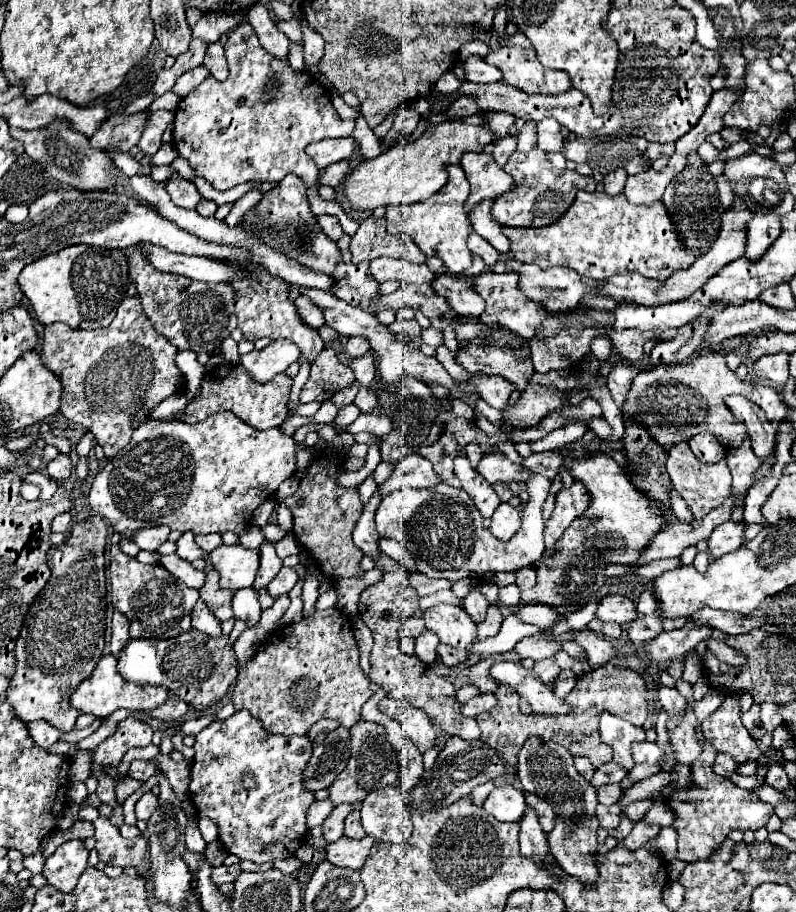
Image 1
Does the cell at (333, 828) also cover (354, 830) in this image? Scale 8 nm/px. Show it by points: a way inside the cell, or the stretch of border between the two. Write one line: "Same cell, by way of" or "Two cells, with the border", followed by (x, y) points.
Two cells, with the border (344, 836), (344, 824), (346, 823), (346, 818), (355, 809), (359, 808)

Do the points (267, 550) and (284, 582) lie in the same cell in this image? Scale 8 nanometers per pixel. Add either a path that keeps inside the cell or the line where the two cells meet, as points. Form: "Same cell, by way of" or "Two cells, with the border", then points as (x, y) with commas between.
Two cells, with the border (266, 590), (266, 588), (269, 586), (269, 583), (271, 583), (271, 581), (275, 579), (275, 577), (279, 574), (279, 571), (284, 566)

